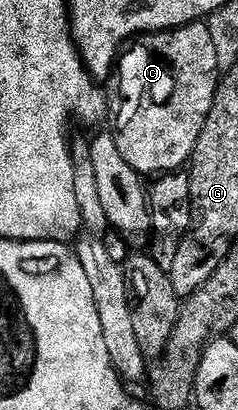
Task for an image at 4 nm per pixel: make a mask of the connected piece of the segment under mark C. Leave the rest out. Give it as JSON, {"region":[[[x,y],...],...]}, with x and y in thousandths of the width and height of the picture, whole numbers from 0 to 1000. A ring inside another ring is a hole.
{"region":[[[861,51],[794,54],[782,63],[744,63],[735,73],[584,90],[542,120],[487,154],[496,229],[513,237],[471,310],[487,361],[504,361],[504,380],[538,390],[584,429],[676,429],[761,417],[798,393],[824,341],[840,341],[840,322],[857,322],[857,293],[874,293],[874,273],[891,273],[916,222],[924,173],[908,107],[891,107],[891,78]]]}

